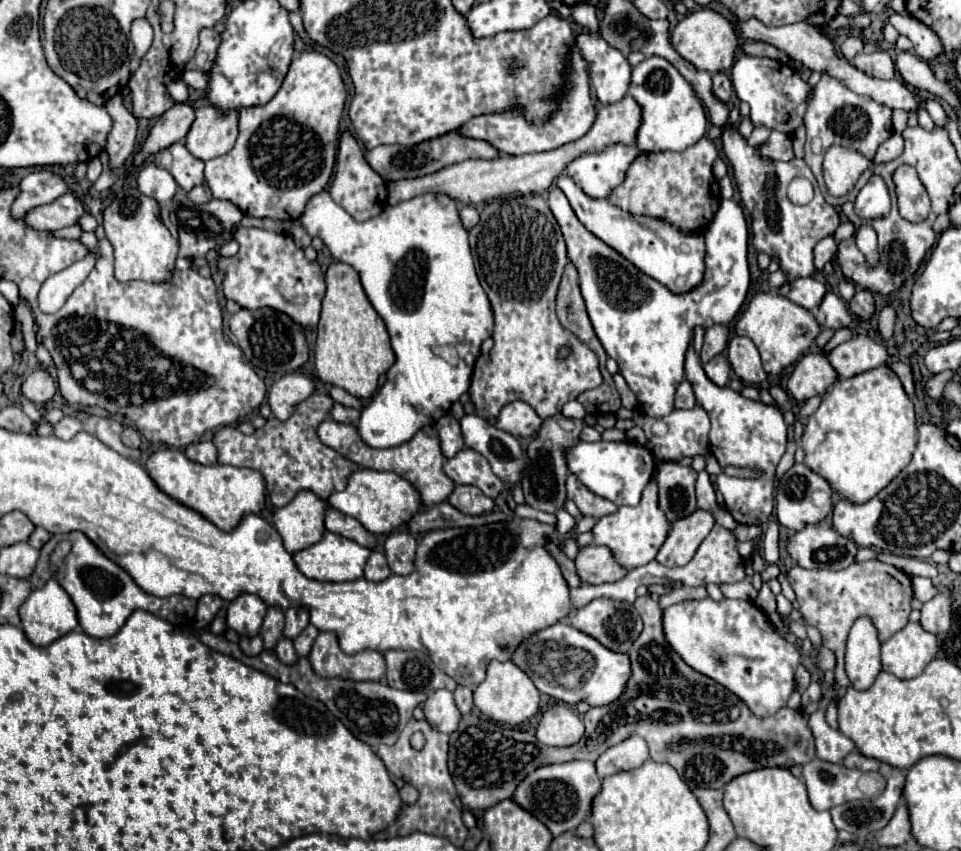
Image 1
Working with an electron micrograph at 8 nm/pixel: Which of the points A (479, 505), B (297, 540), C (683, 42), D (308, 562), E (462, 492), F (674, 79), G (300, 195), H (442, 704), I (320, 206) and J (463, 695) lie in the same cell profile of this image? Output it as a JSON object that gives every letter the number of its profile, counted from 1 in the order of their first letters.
{"A":1,"B":2,"C":3,"D":4,"E":1,"F":5,"G":6,"H":7,"I":8,"J":9}

